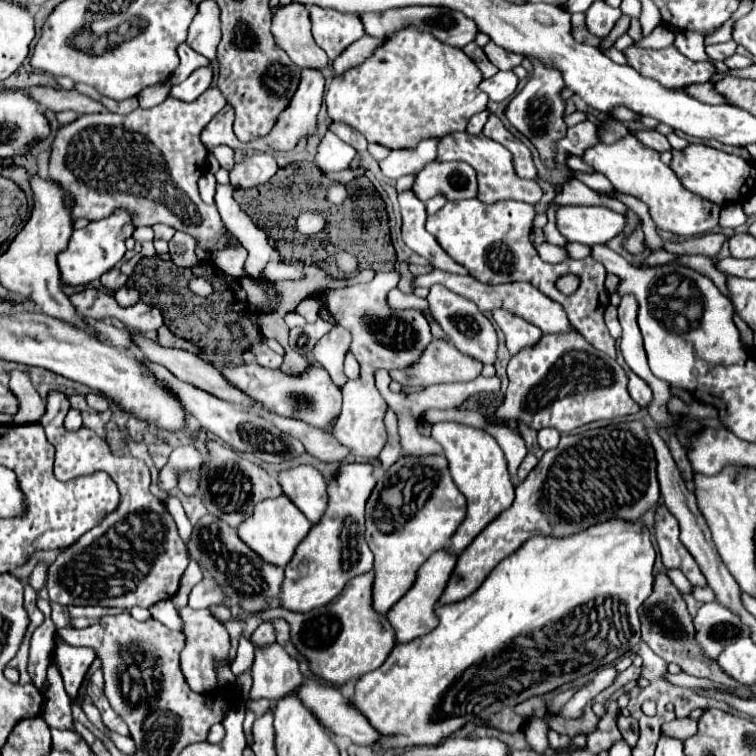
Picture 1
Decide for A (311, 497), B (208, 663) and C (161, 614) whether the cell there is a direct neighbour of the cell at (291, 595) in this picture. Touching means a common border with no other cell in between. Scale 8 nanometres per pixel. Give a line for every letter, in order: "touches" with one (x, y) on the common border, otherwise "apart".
A: touches (326, 505)
B: apart
C: apart

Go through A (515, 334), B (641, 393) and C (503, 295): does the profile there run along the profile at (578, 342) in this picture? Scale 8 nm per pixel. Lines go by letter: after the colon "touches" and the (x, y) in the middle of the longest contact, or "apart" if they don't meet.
A: touches (530, 346)
B: touches (629, 393)
C: touches (558, 332)

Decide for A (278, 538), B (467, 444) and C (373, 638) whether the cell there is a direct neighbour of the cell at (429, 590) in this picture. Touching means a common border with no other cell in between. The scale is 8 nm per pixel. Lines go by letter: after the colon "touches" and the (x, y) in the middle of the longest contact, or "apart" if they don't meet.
A: apart
B: touches (452, 552)
C: touches (393, 628)

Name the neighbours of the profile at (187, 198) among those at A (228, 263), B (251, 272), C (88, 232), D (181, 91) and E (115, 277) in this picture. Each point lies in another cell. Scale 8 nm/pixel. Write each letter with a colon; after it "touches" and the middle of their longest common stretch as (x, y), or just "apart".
A: touches (223, 248)
B: touches (222, 220)
C: touches (114, 211)
D: touches (189, 101)
E: apart

